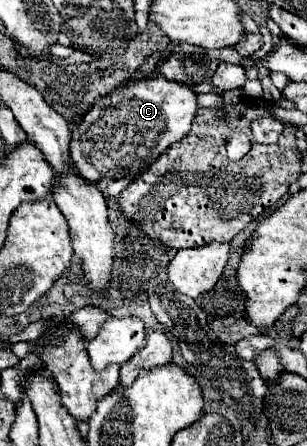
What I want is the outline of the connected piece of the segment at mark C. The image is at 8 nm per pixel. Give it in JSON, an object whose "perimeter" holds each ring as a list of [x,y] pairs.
{"perimeter":[[[153,76],[133,82],[103,96],[71,132],[71,170],[85,182],[99,184],[139,174],[153,164],[171,144],[183,140],[197,112],[197,96],[191,88]]]}

